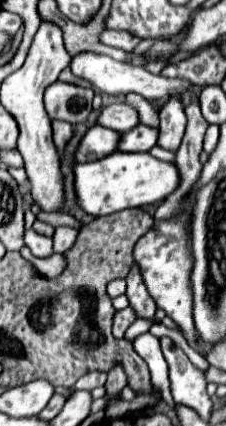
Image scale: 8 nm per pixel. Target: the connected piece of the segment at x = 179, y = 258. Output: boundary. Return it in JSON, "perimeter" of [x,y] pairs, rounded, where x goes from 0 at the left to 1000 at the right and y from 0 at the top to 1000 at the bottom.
{"perimeter":[[[814,509],[788,523],[770,519],[690,519],[681,538],[655,542],[593,580],[593,613],[628,641],[637,669],[664,697],[690,707],[708,725],[788,763],[788,777],[832,800],[832,810],[912,838],[912,824],[876,805],[876,786],[850,749],[850,678],[832,669],[832,641],[850,636],[850,594],[841,594],[841,556],[814,547]]]}

